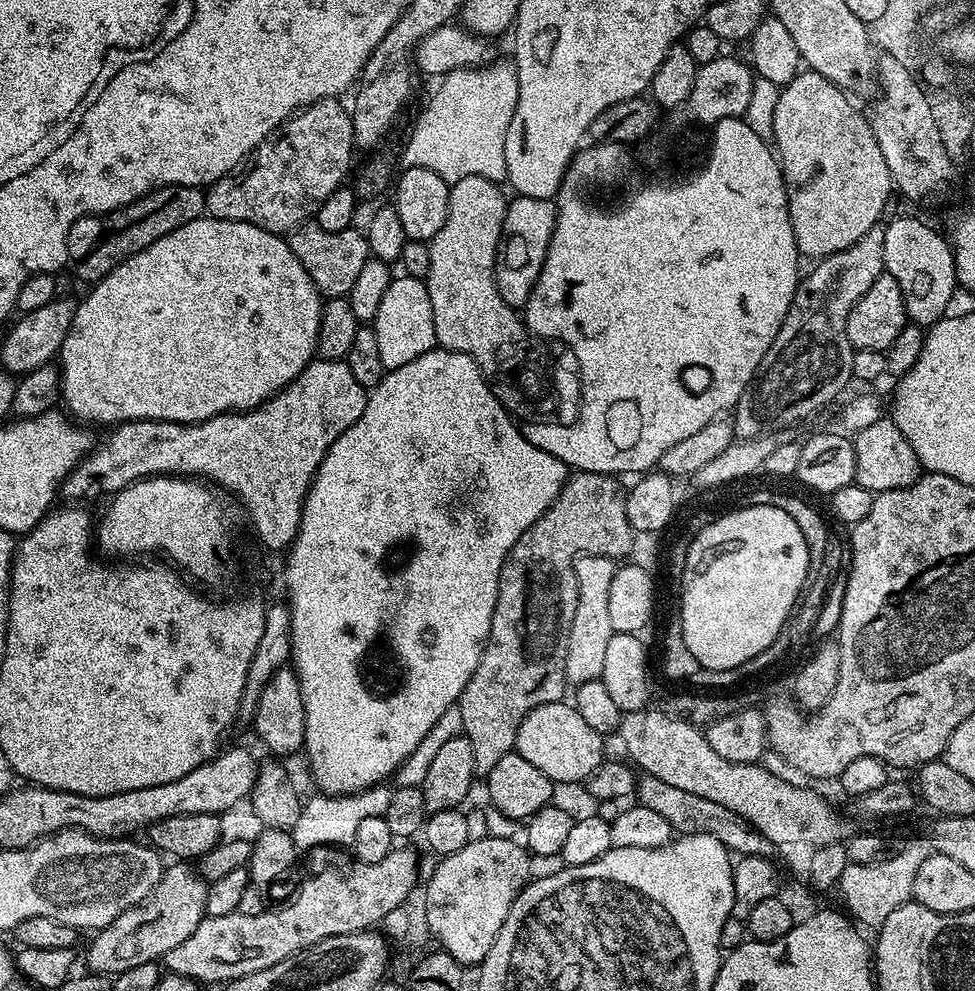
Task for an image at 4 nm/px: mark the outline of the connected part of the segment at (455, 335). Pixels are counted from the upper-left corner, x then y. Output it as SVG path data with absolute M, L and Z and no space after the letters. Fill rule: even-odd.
M467 176L455 181L448 189L448 217L446 222L442 222L442 230L438 230L438 234L434 234L434 238L427 241L430 250L430 270L426 277L426 283L430 294L430 306L434 306L434 334L436 335L437 345L451 352L466 354L470 358L474 358L476 365L484 372L492 372L492 364L508 364L508 356L524 356L524 332L527 329L521 313L517 309L511 308L506 302L502 302L502 294L498 294L498 286L496 285L496 255L500 245L502 222L506 218L509 201L509 197L504 196L500 187L501 185L497 181L481 176Z

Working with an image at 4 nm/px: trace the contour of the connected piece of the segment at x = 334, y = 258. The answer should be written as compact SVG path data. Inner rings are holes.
M305 222L287 237L290 250L294 250L294 258L302 262L306 274L314 282L314 286L324 298L344 298L354 286L362 266L370 259L368 238L363 231L356 232L355 227L341 232L322 230L315 222Z

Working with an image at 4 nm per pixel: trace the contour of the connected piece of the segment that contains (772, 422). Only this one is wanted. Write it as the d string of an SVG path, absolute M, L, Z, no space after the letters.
M883 223L874 225L854 246L846 250L838 250L834 254L817 259L812 273L805 275L796 288L794 298L790 302L790 310L782 322L782 330L778 330L778 338L770 342L770 350L766 350L766 358L758 366L756 376L748 383L748 389L740 395L734 405L734 432L737 437L752 440L756 436L764 436L767 432L777 432L783 428L795 429L796 424L811 418L820 412L847 384L853 383L852 354L853 347L846 334L846 322L850 318L850 310L874 286L874 278L884 273L884 229Z

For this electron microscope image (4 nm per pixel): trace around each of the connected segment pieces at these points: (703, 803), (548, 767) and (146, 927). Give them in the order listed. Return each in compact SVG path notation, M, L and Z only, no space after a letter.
M644 774L639 777L635 795L639 803L644 804L650 810L662 814L670 822L673 830L680 834L693 836L694 834L710 834L726 846L729 853L737 857L760 856L771 857L774 846L758 829L752 827L738 814L726 810L726 806L718 806L718 802L710 802L706 798L698 798L698 794L690 794L686 790L678 790L668 783L662 782L662 778Z
M557 702L538 706L522 718L514 751L526 758L526 762L538 766L538 770L557 785L576 784L579 780L580 783L587 781L588 776L604 763L604 740L601 732L592 729L571 703Z
M169 863L158 886L143 904L136 904L118 914L114 922L93 935L96 937L88 944L87 971L115 974L125 968L159 961L198 930L198 922L202 922L206 915L208 887L204 877L191 863Z

